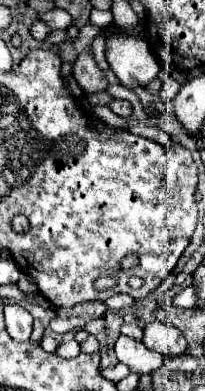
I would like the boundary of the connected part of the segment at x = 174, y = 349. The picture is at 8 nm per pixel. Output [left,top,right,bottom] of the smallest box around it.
[142,320,186,358]

